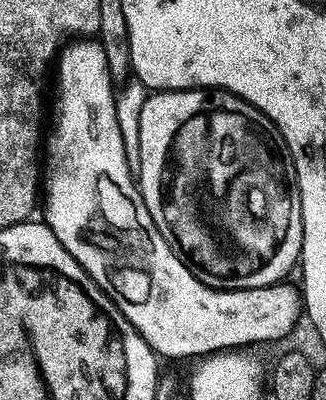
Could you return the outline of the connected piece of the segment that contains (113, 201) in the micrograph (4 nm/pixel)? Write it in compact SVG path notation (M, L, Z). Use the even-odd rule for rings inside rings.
M74 40L59 53L56 59L56 74L58 70L58 99L54 102L54 127L49 127L48 137L44 142L44 206L46 202L46 215L44 221L50 230L60 240L60 244L73 258L86 270L86 275L98 285L110 299L117 304L118 310L138 330L138 334L150 345L155 355L166 358L194 358L197 354L214 356L219 352L230 352L235 348L246 348L249 342L274 342L277 338L286 338L294 330L294 325L304 314L302 295L297 285L289 286L289 281L283 280L274 283L273 286L261 286L260 288L242 288L241 290L213 290L206 286L196 275L183 264L182 259L175 254L174 250L164 240L164 236L156 228L148 208L144 204L142 194L138 191L135 171L132 162L126 159L127 135L123 134L118 115L120 113L119 103L114 102L115 79L110 76L110 69L104 56L104 48L98 40Z

